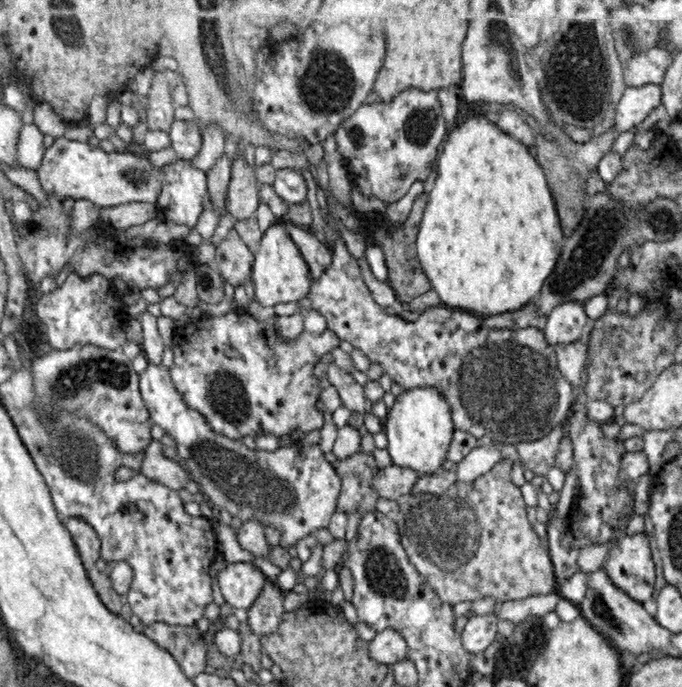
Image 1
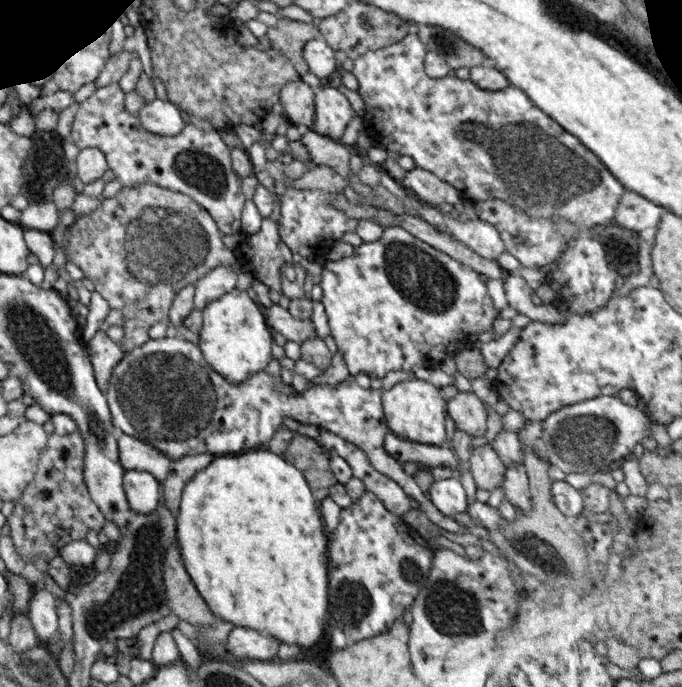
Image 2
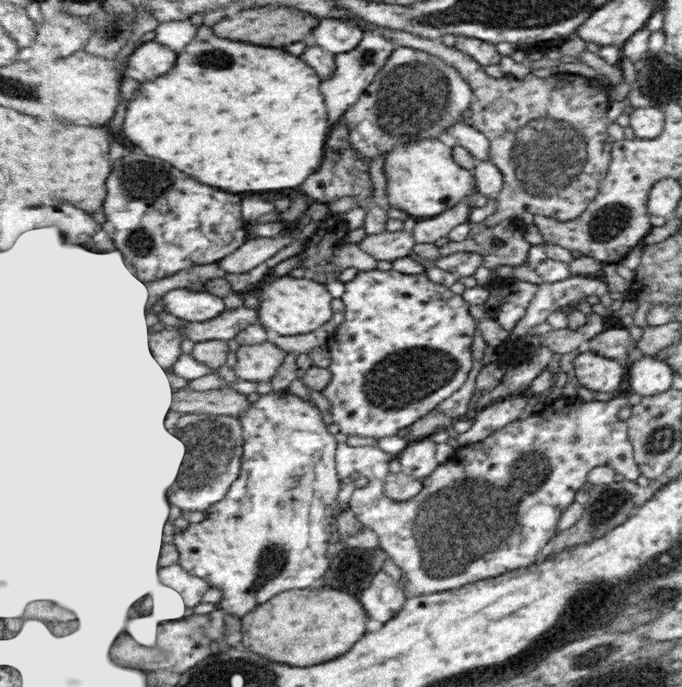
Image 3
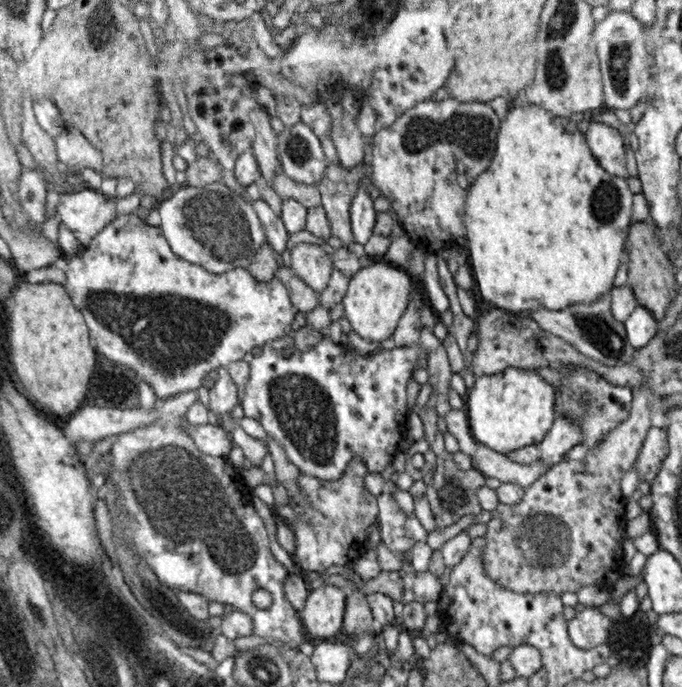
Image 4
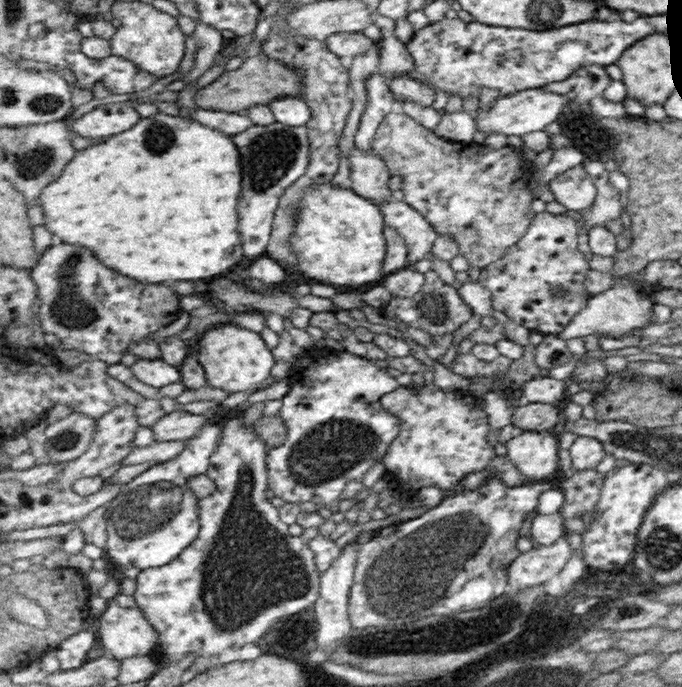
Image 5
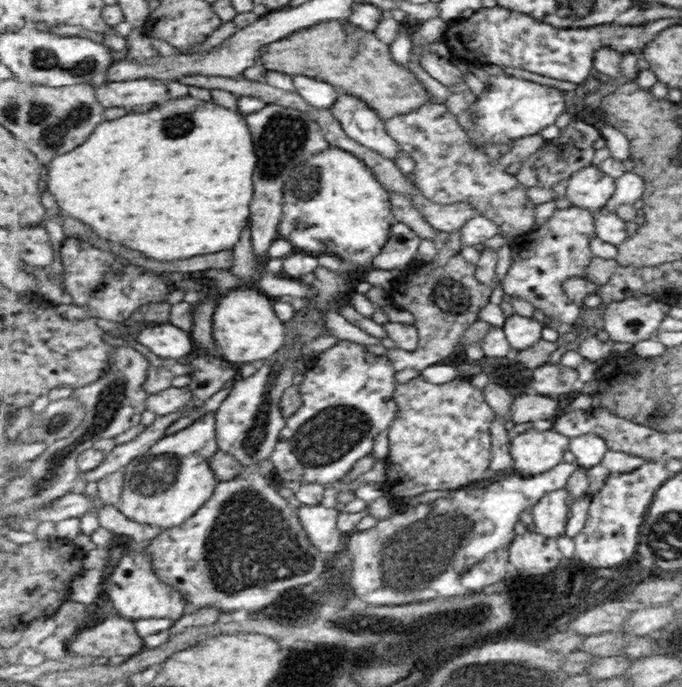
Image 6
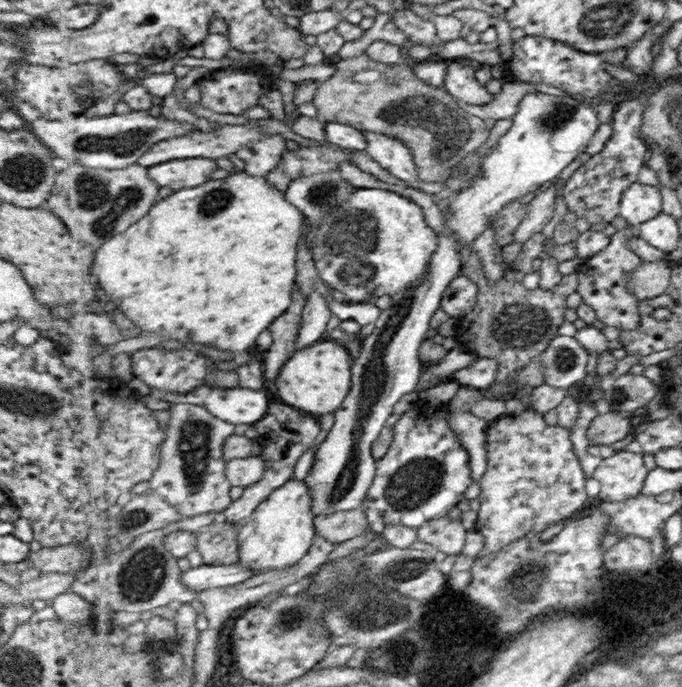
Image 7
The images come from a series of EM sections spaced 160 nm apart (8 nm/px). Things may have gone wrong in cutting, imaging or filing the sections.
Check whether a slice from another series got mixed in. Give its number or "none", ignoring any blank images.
none

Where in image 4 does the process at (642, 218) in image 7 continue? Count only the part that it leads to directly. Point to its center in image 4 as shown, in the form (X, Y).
(588, 629)

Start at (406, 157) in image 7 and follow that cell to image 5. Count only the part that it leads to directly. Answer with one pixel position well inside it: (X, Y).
(370, 175)

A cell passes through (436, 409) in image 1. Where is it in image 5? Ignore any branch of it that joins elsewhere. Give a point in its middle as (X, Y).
(340, 240)

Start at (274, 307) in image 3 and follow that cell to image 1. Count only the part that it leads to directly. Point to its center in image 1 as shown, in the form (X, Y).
(279, 277)

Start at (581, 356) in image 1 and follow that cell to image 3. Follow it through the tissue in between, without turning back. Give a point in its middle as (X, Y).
(356, 70)

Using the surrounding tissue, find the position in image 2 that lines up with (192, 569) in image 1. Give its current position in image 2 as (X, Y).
(377, 98)

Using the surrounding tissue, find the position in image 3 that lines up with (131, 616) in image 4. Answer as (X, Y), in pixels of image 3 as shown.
(578, 571)

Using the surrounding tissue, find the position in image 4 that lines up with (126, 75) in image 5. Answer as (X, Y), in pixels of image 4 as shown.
(657, 164)

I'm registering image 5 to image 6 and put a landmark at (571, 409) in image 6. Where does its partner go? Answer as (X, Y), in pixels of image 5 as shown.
(559, 416)

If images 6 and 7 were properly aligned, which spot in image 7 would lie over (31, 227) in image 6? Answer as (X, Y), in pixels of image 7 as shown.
(97, 316)

